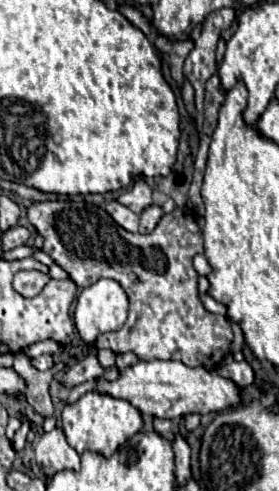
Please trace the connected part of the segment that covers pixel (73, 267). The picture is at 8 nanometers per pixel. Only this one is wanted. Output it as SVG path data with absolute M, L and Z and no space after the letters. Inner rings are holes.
M66 199L66 201L38 201L28 207L28 219L36 227L36 231L44 237L42 251L48 253L66 273L68 277L78 285L78 289L84 289L92 283L96 283L102 277L116 279L128 299L130 299L130 313L128 321L122 329L112 333L102 333L94 341L94 347L110 349L114 353L136 353L140 361L154 361L154 359L170 359L170 361L182 361L188 367L204 367L204 369L216 369L222 359L228 355L228 347L232 343L232 329L230 321L224 315L216 315L204 309L200 293L198 293L198 273L192 267L192 257L196 253L204 253L202 245L202 229L198 225L198 219L186 211L172 211L170 215L164 215L154 233L148 235L128 235L122 233L118 225L114 225L114 219L98 205L86 201L86 199Z

